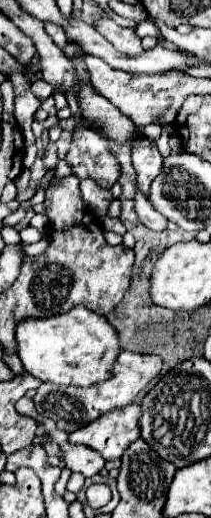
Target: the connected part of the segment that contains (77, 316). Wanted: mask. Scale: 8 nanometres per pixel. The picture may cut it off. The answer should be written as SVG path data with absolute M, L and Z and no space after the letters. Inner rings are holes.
M74 306L66 314L24 320L16 328L18 358L24 370L42 382L54 382L64 386L96 386L112 376L112 366L122 352L118 330L106 320L106 316L94 314L84 306Z

